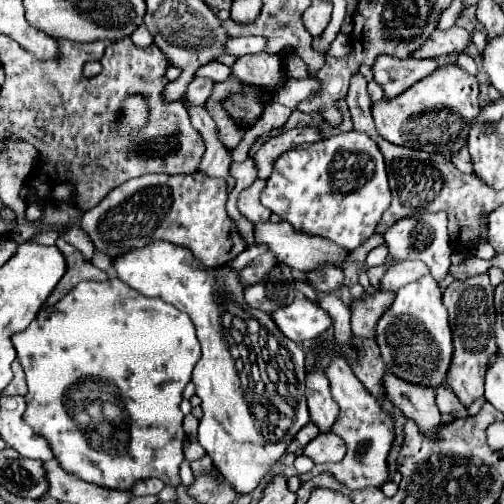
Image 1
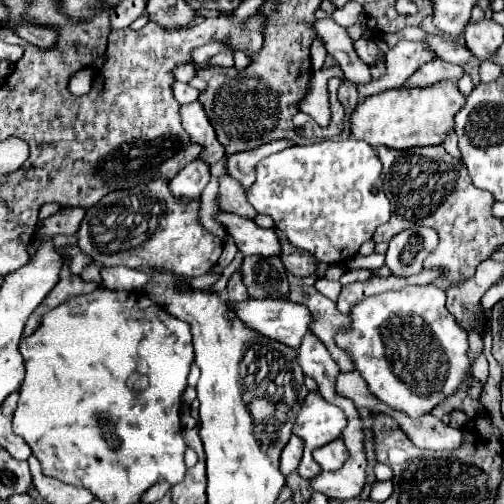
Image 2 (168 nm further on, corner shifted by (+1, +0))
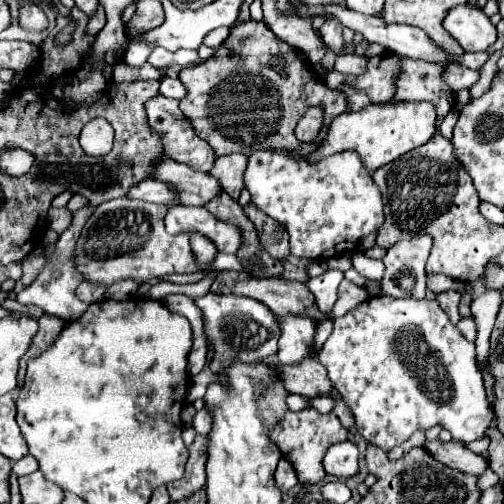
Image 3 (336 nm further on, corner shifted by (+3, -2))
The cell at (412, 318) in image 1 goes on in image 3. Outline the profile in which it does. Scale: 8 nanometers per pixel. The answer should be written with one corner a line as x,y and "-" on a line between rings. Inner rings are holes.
379,294
361,302
345,316
333,320
333,332
319,352
319,362
329,370
335,390
351,408
359,434
387,452
405,442
415,430
427,430
435,424
441,424
453,438
463,442
487,436
485,430
491,422
491,412
487,408
481,370
475,362
475,344
463,338
435,298
415,300

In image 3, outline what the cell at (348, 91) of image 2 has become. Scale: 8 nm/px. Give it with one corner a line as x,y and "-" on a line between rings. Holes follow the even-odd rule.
247,20
247,22
237,24
231,30
227,42
215,50
213,58
205,60
203,64
197,64
193,68
181,70
179,80
187,88
187,96
181,100
181,112
187,118
191,118
195,132
213,148
213,152
217,156
233,154
233,152
241,152
241,154
249,156
257,150
279,150
279,148
291,150
297,154
311,154
320,145
321,138
324,139
331,120
347,110
345,94
341,94
337,90
329,90
323,84
323,80
319,78
319,74
313,72
313,66
307,62
303,52
297,50
295,46
289,46
287,42
281,42
281,38
277,38
265,26
263,20
261,22
-
277,62
283,62
281,72
275,68
-
309,106
325,108
321,129
322,137
319,136
314,143
301,143
295,138
293,130
295,130
297,120
301,118
301,114
305,114
305,110

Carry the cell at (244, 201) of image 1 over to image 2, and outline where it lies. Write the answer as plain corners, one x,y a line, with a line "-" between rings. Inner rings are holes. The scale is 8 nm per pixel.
231,176
219,178
219,210
231,212
231,214
237,214
243,218
257,216
255,208
251,208
251,204
245,198
245,190

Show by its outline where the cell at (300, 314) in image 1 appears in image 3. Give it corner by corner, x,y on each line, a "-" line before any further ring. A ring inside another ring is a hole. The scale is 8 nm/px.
205,294
195,298
197,306
203,310
205,316
205,334
207,340
215,348
215,358
211,362
211,370
217,372
221,366
229,364
231,360
239,358
243,362
263,360
279,350
279,318
261,302
245,296
219,296
219,294
-
207,304
207,308
203,308

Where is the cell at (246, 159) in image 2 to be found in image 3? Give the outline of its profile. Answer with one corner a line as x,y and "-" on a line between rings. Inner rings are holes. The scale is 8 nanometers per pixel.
229,154
229,156
219,156
215,160
215,166
209,170
211,176
215,176
221,186
225,188
225,192
237,200
241,190
245,188
243,184
243,174
245,174
245,166
247,166
247,156
245,154

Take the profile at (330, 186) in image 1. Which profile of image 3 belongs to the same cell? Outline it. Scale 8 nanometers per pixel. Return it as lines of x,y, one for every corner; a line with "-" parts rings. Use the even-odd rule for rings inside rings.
285,150
251,154
245,170
245,188
259,210
285,226
291,254
299,258
339,258
351,252
359,238
379,230
383,224
381,192
353,150
337,152
317,162
311,162
309,156
285,154

